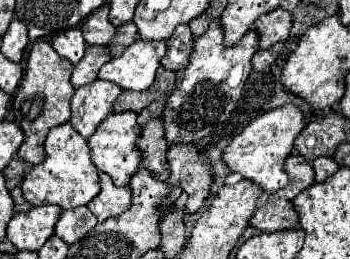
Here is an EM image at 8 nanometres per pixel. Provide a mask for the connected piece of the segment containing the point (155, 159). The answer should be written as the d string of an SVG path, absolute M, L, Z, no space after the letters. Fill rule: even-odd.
M161 116L155 120L149 120L143 126L139 148L145 154L141 166L153 172L159 180L169 178L169 164L165 164L169 142L165 140L165 122L161 120Z

